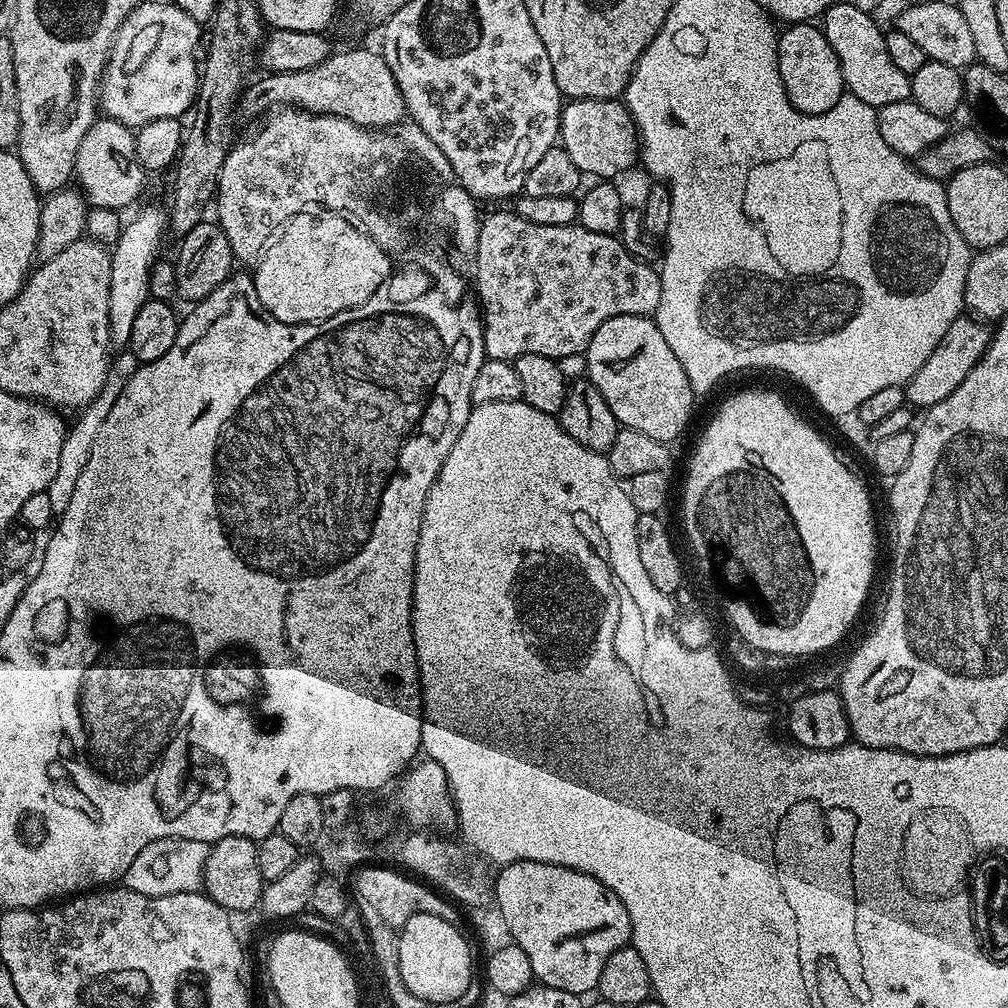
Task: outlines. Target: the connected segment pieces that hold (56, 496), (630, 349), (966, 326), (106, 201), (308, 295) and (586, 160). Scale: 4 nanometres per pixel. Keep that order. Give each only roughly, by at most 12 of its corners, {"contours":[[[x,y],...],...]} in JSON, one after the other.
{"contours":[[[115,353],[98,398],[65,431],[47,490],[53,513],[70,506],[94,438],[118,394],[140,368],[138,354]],[[655,319],[590,338],[587,379],[623,427],[666,445],[694,393]],[[962,314],[908,380],[907,403],[950,398],[992,342]],[[97,118],[76,155],[93,208],[125,210],[146,173],[136,133]],[[305,210],[252,274],[263,308],[320,323],[368,301],[389,253]],[[619,99],[568,100],[559,147],[585,177],[616,178],[640,155]]]}

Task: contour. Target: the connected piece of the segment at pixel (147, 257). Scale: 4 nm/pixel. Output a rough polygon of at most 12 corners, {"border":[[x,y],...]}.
{"border":[[162,207],[125,223],[111,249],[110,338],[127,345],[168,232]]}

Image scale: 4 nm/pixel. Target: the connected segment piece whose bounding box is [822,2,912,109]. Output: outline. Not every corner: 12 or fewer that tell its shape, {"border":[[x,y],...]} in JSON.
{"border":[[838,2],[822,31],[845,89],[877,109],[912,81],[872,12]]}

